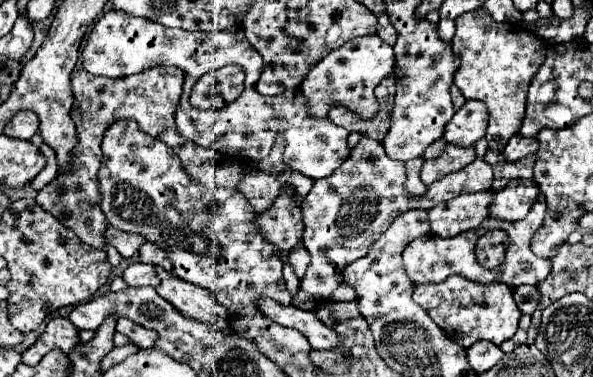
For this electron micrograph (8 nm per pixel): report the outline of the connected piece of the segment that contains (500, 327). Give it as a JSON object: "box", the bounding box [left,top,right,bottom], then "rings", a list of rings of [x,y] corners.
{"box":[415,275,521,347],"rings":[[[451,275],[441,283],[421,283],[415,285],[415,303],[429,313],[429,317],[461,347],[471,347],[475,341],[485,339],[501,345],[511,339],[519,329],[521,311],[513,301],[513,289],[501,283],[475,283],[463,279],[461,275]]]}

